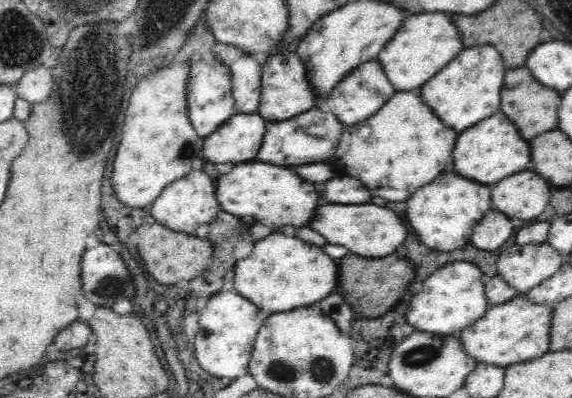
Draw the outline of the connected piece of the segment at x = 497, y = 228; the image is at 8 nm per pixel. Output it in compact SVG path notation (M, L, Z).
M493 209L477 223L471 234L471 241L477 249L495 251L507 241L512 241L515 231L509 216Z

